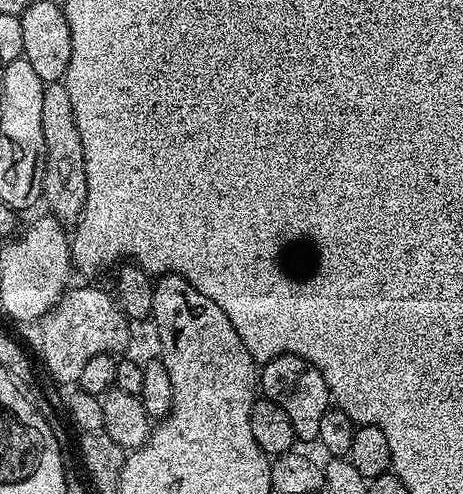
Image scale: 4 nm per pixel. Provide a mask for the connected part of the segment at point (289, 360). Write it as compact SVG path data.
M284 353L265 361L260 370L260 390L263 397L275 404L281 404L289 415L297 441L315 443L319 439L319 423L328 412L331 396L325 379L313 364L300 356Z

